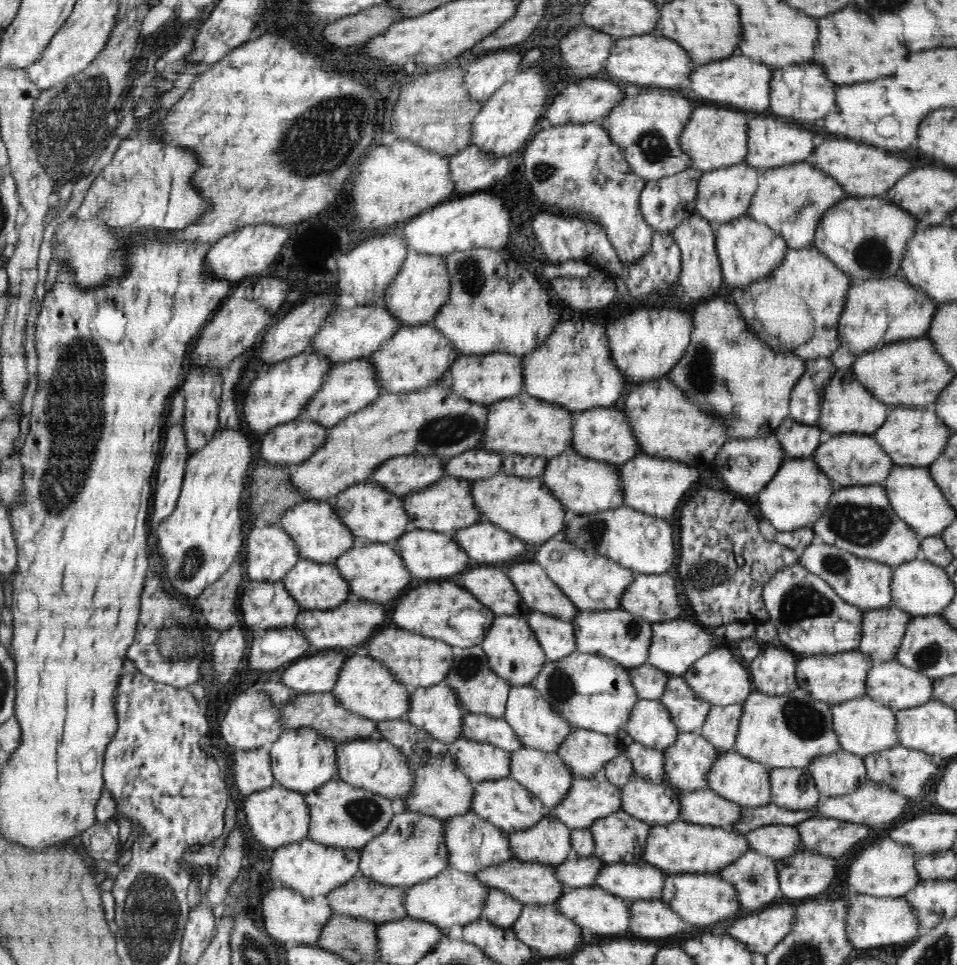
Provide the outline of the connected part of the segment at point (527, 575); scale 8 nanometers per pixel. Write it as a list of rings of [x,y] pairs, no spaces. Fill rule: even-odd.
[[[534,560],[510,566],[506,577],[521,596],[524,607],[566,622],[572,622],[579,609],[547,576],[546,571]]]

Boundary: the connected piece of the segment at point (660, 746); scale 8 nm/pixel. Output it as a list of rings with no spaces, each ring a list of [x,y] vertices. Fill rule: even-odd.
[[[639,699],[632,707],[623,736],[628,741],[663,751],[677,739],[678,733],[668,709],[659,699]]]

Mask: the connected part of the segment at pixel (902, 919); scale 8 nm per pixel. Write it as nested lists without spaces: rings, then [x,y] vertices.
[[[842,894],[847,906],[846,935],[854,949],[878,948],[890,944],[907,945],[919,938],[923,933],[918,925],[918,913],[906,902],[904,897],[876,897],[870,895],[851,896]]]

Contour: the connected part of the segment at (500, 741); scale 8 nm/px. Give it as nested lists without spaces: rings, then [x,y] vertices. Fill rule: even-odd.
[[[465,712],[461,724],[461,736],[468,740],[492,744],[507,751],[515,751],[524,744],[514,729],[502,718]]]

